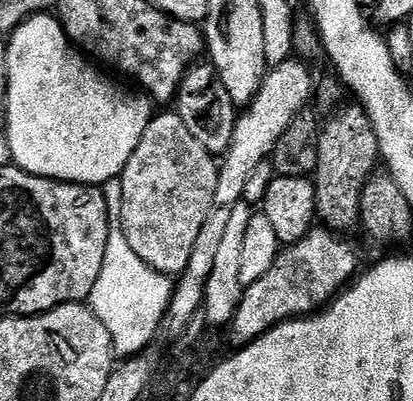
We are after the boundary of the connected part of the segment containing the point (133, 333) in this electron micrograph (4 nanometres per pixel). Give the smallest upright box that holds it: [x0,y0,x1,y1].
[88,179,175,359]

